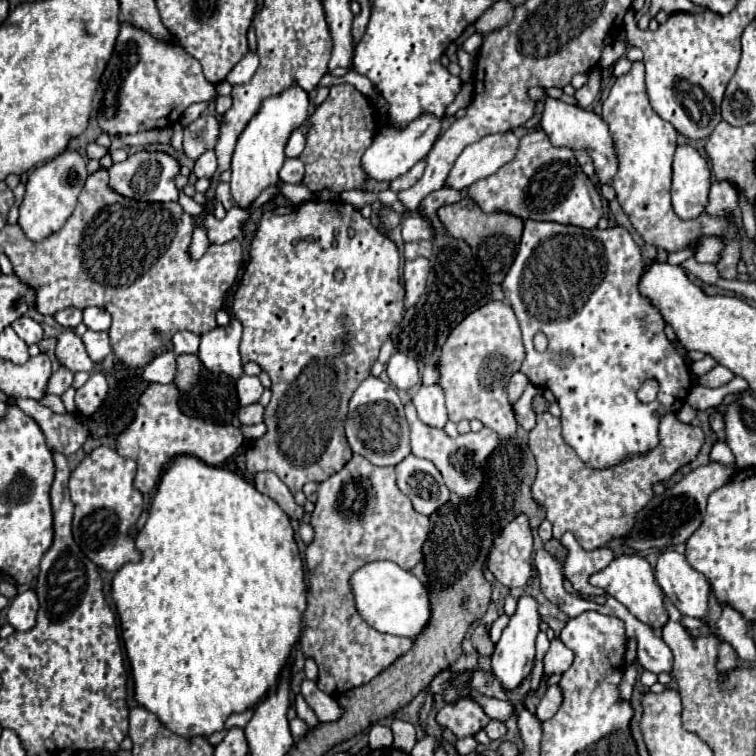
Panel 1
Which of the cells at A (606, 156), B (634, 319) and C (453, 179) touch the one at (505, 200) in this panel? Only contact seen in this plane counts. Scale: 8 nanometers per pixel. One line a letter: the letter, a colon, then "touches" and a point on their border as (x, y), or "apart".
A: touches (553, 143)
B: touches (560, 223)
C: touches (498, 168)

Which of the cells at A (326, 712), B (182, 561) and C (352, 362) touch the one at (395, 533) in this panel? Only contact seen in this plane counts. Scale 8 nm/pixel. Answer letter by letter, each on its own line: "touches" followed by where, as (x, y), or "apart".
A: touches (324, 692)
B: touches (302, 615)
C: touches (338, 470)

